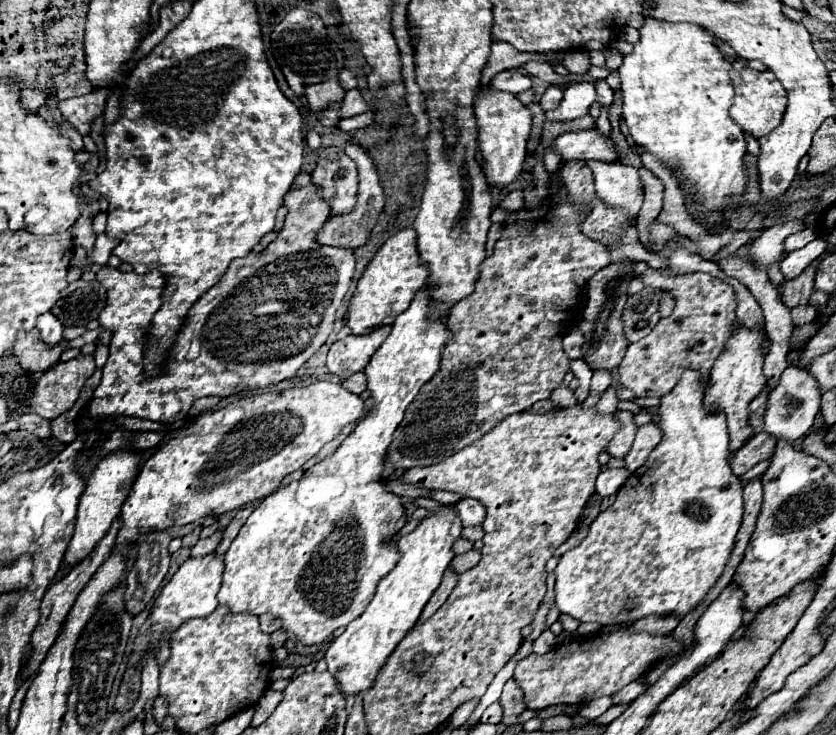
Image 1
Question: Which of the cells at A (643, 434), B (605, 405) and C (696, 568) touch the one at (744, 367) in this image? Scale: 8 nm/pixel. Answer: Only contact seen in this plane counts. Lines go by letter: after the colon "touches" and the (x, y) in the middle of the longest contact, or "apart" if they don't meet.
A: apart
B: apart
C: touches (716, 412)

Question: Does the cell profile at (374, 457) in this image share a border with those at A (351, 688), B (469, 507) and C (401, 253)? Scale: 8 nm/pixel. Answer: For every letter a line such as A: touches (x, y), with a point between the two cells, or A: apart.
A: touches (378, 584)
B: apart
C: touches (408, 304)

